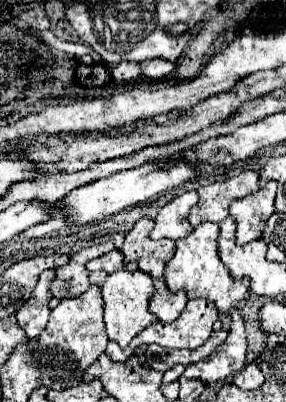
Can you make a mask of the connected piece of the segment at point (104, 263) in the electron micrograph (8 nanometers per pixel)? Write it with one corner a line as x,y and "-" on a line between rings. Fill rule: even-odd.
113,249
111,253
101,255
101,257
93,259
93,261
89,261
89,263
87,263
87,269
115,273
115,271
123,271
123,269
135,269
135,267
125,265
125,263
123,263
123,257
121,257
121,251
119,251
119,249

